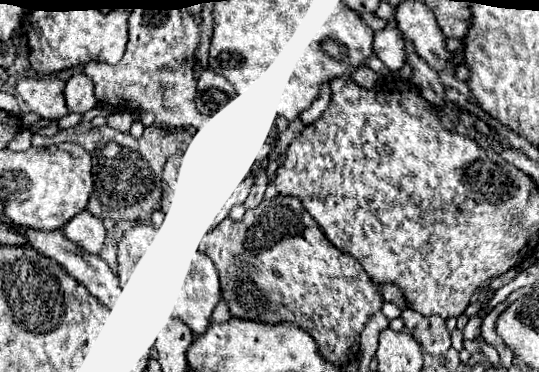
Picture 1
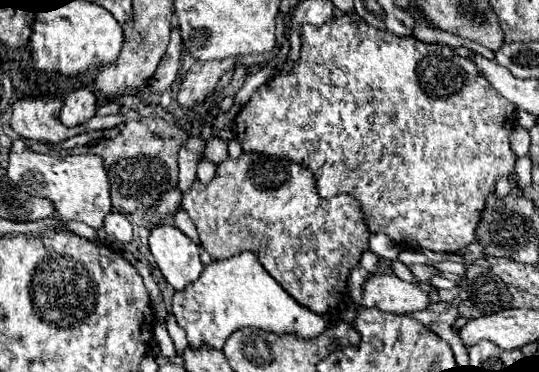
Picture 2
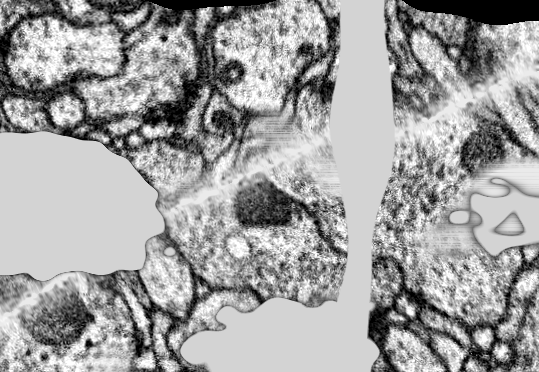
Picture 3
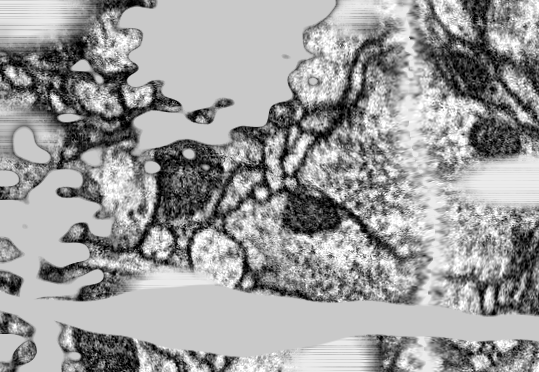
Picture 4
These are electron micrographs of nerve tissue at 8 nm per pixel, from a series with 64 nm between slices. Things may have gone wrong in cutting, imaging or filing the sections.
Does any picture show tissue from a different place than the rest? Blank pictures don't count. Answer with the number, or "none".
none

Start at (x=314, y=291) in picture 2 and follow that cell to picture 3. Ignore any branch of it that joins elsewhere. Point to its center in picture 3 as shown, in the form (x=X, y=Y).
(x=256, y=239)

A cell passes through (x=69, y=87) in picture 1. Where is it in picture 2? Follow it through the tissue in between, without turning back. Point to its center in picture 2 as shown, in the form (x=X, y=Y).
(x=77, y=108)

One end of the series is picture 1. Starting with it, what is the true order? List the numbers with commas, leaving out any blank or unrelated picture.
1, 4, 3, 2

